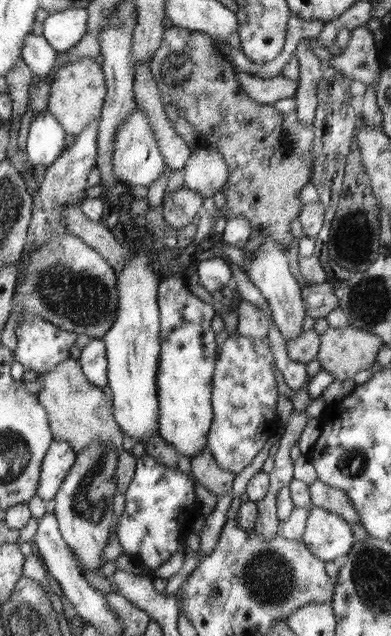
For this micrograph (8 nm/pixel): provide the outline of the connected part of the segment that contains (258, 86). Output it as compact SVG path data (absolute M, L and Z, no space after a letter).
M236 68L236 77L239 78L239 87L243 88L244 93L261 104L274 104L279 99L290 99L298 91L297 84L282 74L272 79L260 79Z

